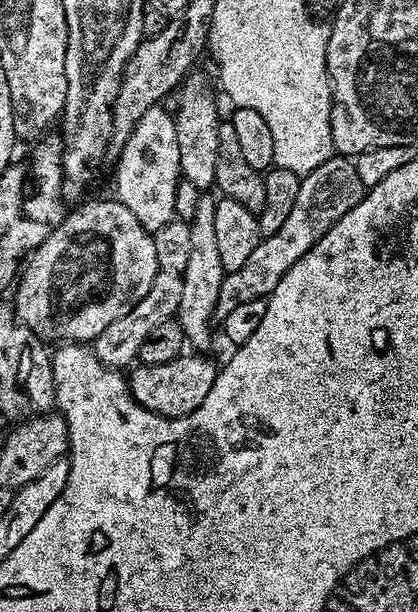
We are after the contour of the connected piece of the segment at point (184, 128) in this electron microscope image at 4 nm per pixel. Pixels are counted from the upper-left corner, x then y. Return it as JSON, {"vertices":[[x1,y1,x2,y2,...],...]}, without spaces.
{"vertices":[[200,70,188,72,178,89,179,109,174,109,177,130,177,150,181,150,179,174,201,190,215,188,217,178,217,142,221,117,215,113,215,96,211,93,211,80]]}

